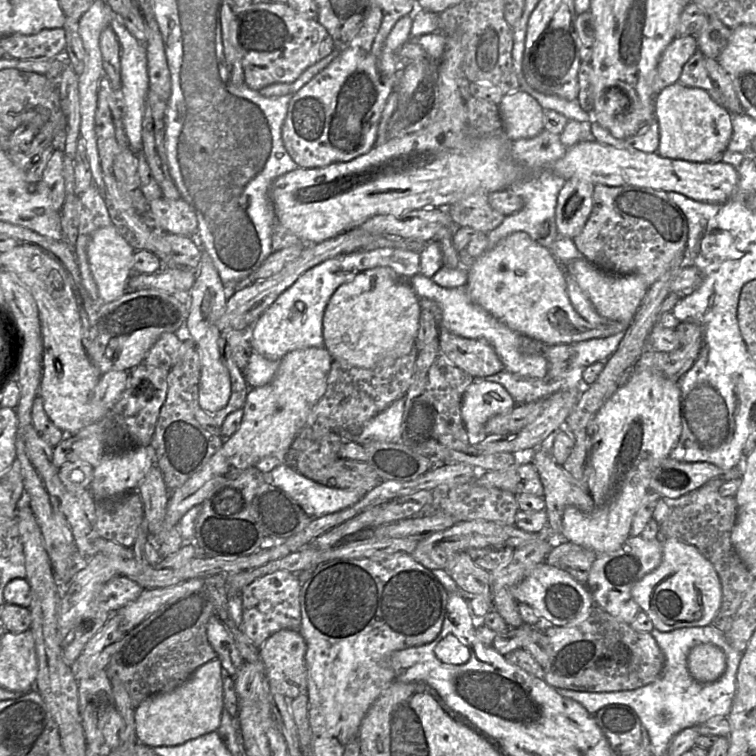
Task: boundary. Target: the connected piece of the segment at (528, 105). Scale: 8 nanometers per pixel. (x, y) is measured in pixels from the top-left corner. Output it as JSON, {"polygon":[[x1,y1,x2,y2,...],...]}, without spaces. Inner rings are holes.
{"polygon":[[521,89,506,93,498,110,503,132,512,142,533,137,543,129,543,108]]}

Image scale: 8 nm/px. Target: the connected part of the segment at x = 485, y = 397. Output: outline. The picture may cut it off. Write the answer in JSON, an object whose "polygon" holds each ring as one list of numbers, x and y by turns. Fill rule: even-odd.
{"polygon":[[474,381,466,389,461,406,461,414,470,443,479,443,487,435,484,431,486,422,494,415,505,413,516,406,509,392,499,383,492,381]]}

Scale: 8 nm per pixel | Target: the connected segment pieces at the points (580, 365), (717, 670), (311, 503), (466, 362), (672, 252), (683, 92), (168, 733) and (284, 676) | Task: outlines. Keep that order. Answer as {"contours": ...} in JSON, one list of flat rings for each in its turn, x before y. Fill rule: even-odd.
{"contours":[[[619,332,606,338,592,338,576,343,574,356,568,367,568,376,580,378,583,368,595,362,607,360,618,348,625,332]],[[713,644,696,645,688,655,688,670,701,683,717,681,724,674,726,666,725,653]],[[287,463,274,468,269,476,270,484,283,490,314,519,345,510,368,492,362,488,325,486,302,476]],[[439,328,439,347,445,357,455,366,480,378,504,370,504,365,493,347,480,339,468,339]],[[594,184,591,214,581,233,571,240,598,267,617,274,639,275,651,286,684,254,687,239,687,217,666,191]],[[679,82,669,85,655,96,655,118,659,126,659,145,656,152,668,158,709,160,712,155,727,149,732,135,732,115,703,89,683,86]],[[218,659,211,660,180,686,162,694,147,697,134,710,136,735,140,743,153,748,176,746,210,732,217,732,224,705,223,667]],[[291,629,275,632,259,648,270,685,290,699,307,693,306,649,299,631]]]}

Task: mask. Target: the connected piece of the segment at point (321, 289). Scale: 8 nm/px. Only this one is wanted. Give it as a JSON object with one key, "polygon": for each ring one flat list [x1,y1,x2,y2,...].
{"polygon":[[377,248,342,253,327,259,303,273,296,282,271,304,250,328,250,343,253,353,247,366,242,369,248,386,260,387,269,383,279,366,279,360,288,352,304,348,325,348,323,338,323,315,333,293,342,284,352,281,358,274,376,267,389,267,404,278,420,274,420,252,400,248]]}

